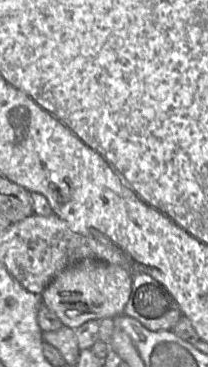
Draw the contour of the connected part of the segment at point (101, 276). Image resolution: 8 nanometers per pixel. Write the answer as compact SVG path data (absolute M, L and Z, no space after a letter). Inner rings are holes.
M83 260L61 271L45 288L42 302L63 323L77 329L87 321L117 318L124 313L132 289L133 275L124 268L93 260Z

